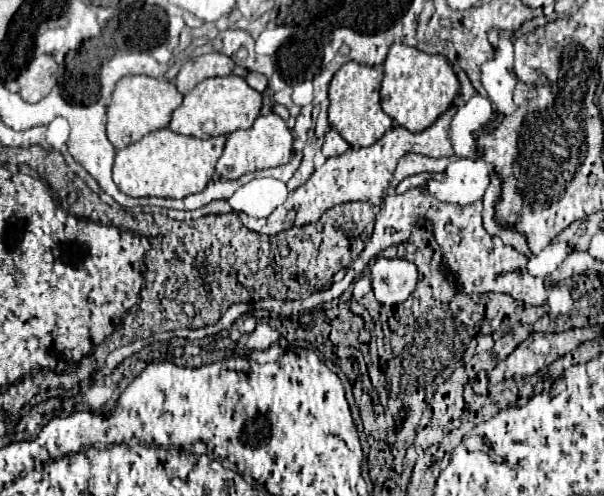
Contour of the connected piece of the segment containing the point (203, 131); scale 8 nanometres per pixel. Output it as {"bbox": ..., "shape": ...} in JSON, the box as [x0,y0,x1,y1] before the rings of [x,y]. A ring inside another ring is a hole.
{"bbox":[170,77,262,139],"shape":[[[210,77],[198,83],[182,101],[182,105],[172,113],[170,129],[180,135],[190,135],[198,139],[228,135],[238,129],[250,129],[262,107],[262,95],[248,87],[242,77]]]}

